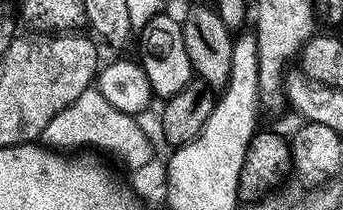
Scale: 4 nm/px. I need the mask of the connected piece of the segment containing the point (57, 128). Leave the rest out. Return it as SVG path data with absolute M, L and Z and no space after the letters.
M96 85L86 88L68 107L61 109L42 132L45 146L58 151L76 151L78 147L100 145L104 149L120 149L121 159L128 165L137 165L136 177L140 181L163 182L160 167L153 163L152 143L133 114L116 110Z

